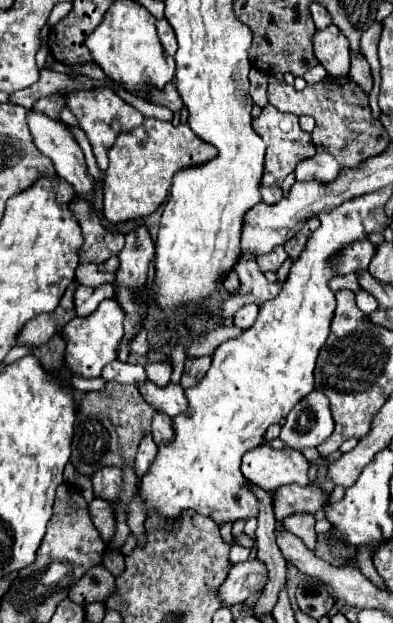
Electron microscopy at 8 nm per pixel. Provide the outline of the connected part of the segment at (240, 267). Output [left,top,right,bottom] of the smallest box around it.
[219,259,281,321]

